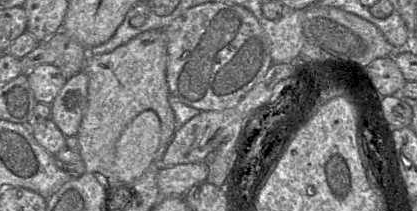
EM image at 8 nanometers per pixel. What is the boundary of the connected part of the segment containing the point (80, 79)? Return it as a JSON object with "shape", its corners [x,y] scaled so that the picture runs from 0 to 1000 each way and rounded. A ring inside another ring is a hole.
{"shape":[[[187,341],[161,374],[120,498],[120,559],[158,649],[187,635],[211,493],[211,398],[211,355]]]}

